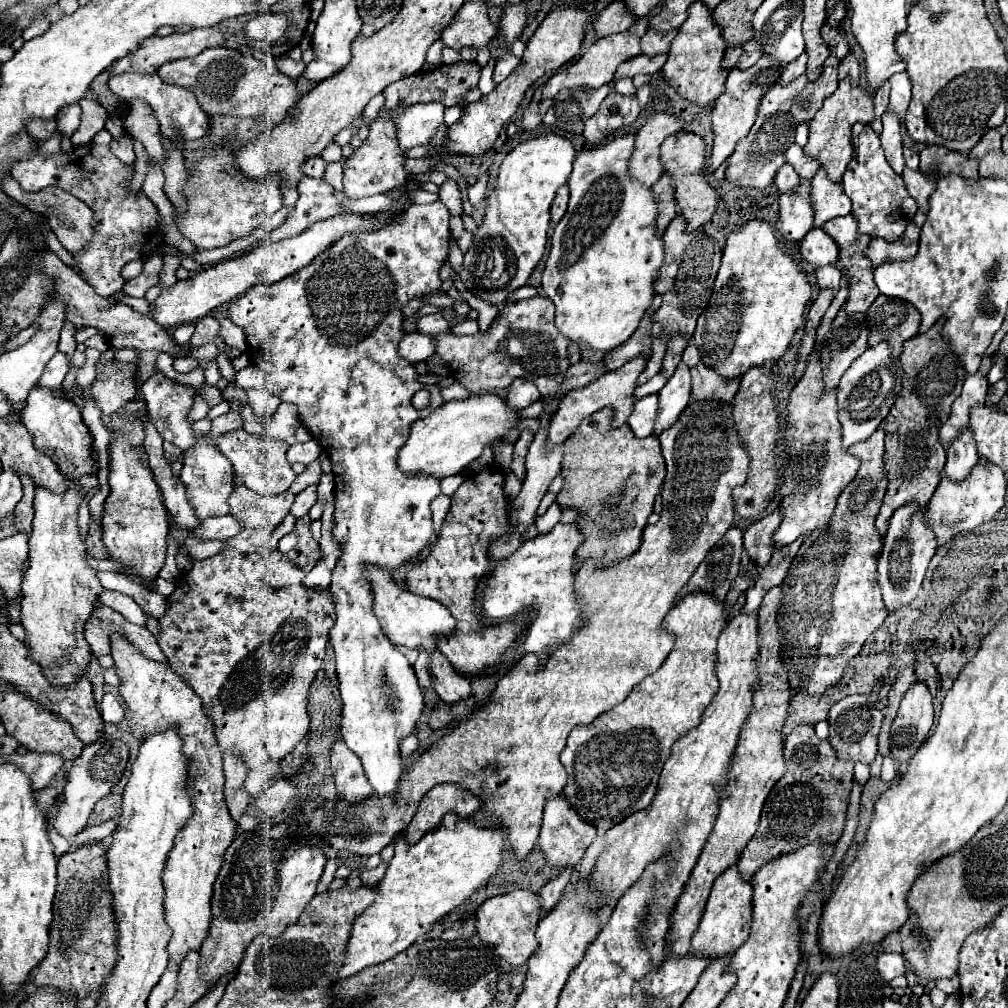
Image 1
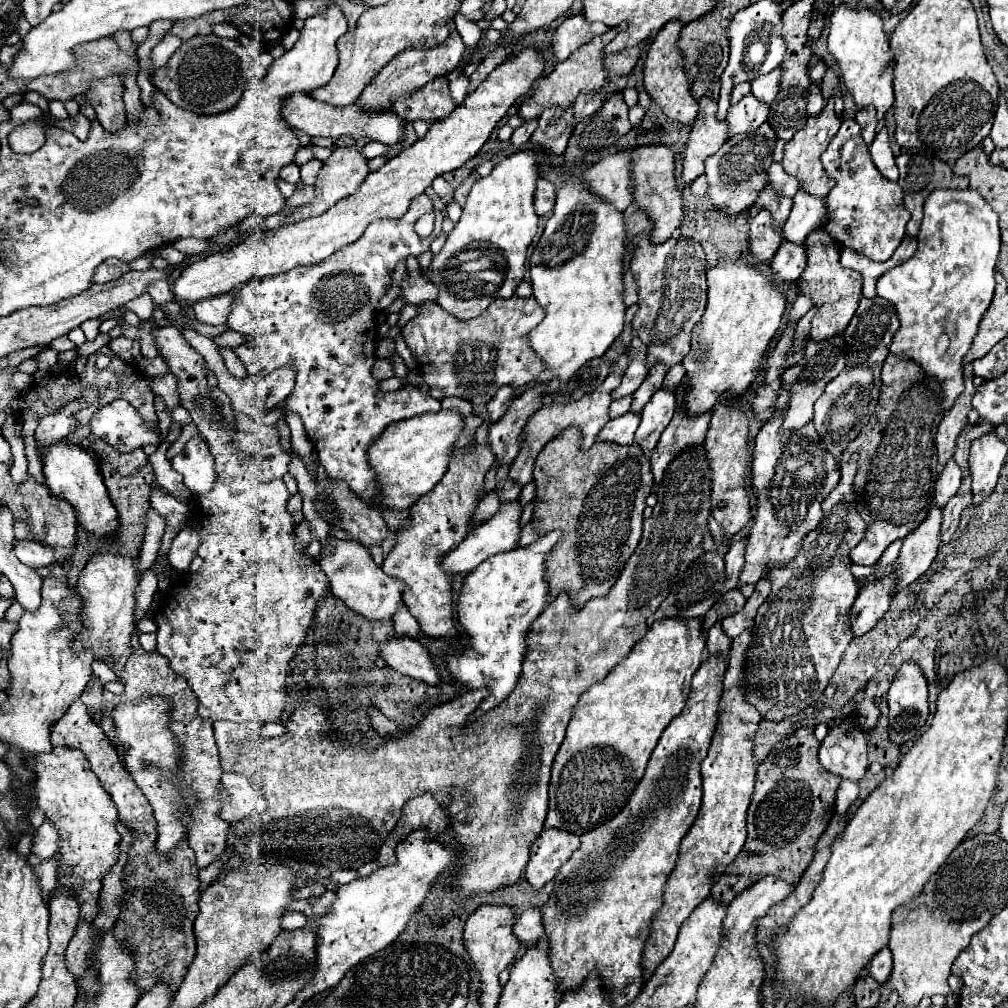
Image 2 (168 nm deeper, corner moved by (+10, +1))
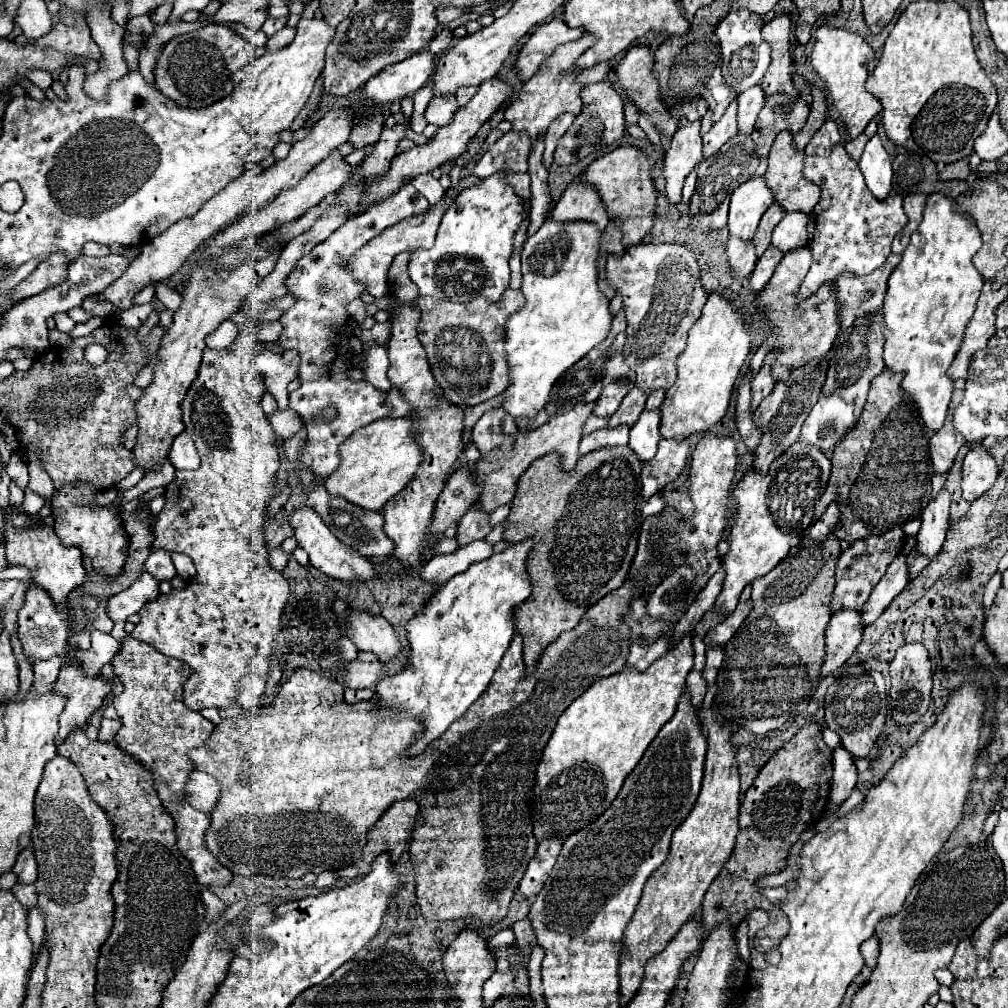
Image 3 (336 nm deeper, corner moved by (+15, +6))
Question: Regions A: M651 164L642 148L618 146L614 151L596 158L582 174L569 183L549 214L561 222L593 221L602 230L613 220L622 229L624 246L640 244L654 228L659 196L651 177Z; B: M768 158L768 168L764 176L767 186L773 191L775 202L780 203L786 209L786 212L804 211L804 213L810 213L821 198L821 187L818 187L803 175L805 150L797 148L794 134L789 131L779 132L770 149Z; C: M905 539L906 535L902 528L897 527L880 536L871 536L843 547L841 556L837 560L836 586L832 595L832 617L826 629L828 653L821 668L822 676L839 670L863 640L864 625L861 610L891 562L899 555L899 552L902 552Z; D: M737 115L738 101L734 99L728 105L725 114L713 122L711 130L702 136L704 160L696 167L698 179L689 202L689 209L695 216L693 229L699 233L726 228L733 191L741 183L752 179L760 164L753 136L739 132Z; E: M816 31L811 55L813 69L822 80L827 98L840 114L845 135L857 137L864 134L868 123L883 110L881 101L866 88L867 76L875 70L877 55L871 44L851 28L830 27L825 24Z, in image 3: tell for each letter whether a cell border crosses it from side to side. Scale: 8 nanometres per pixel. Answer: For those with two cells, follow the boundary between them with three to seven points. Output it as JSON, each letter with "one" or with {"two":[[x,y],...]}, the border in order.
{"A":{"two":[[582,174],[581,177],[598,191],[601,202],[605,206],[610,219]]},"B":"one","C":{"two":[[860,610],[842,608],[832,612]]},"D":{"two":[[738,132],[731,136],[714,153],[704,159]]},"E":"one"}

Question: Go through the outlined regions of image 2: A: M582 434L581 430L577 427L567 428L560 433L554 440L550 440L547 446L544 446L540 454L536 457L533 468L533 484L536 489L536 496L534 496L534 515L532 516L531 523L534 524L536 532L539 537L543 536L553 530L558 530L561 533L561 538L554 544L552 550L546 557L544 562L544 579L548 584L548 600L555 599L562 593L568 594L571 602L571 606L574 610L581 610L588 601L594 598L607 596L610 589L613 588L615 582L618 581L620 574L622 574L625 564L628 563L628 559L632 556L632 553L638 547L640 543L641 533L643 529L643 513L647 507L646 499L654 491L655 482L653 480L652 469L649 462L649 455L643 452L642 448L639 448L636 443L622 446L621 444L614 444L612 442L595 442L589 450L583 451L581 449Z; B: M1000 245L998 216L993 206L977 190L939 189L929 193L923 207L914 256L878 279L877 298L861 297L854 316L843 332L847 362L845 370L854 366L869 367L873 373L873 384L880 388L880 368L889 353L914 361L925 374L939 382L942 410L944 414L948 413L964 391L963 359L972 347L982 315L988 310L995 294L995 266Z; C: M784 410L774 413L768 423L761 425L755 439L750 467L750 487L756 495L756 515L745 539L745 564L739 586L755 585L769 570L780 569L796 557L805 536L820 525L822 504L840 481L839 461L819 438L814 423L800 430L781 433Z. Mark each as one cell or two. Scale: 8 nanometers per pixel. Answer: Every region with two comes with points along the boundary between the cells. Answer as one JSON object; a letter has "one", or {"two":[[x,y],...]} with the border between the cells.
{"A":"one","B":{"two":[[877,297],[881,296],[891,304],[899,322],[889,344],[889,352]]},"C":"one"}

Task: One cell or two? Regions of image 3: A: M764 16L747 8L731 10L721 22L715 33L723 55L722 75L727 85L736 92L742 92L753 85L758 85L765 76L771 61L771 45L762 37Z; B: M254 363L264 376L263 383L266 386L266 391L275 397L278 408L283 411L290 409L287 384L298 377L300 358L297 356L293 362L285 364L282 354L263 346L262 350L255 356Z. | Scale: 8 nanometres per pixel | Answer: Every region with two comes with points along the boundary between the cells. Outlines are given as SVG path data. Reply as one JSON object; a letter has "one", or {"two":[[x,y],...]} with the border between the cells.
{"A":"one","B":"one"}

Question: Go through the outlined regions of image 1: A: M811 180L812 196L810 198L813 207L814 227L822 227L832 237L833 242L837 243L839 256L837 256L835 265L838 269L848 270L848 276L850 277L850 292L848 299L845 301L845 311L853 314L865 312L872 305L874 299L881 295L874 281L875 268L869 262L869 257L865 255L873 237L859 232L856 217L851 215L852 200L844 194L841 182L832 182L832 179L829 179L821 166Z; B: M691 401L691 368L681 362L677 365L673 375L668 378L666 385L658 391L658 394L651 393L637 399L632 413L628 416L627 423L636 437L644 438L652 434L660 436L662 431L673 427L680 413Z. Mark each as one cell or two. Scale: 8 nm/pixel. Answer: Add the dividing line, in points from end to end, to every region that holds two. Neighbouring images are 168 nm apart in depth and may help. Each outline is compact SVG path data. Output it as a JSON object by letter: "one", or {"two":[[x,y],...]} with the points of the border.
{"A":{"two":[[850,214],[829,218],[821,226]]},"B":{"two":[[658,394],[658,409],[653,433]]}}

